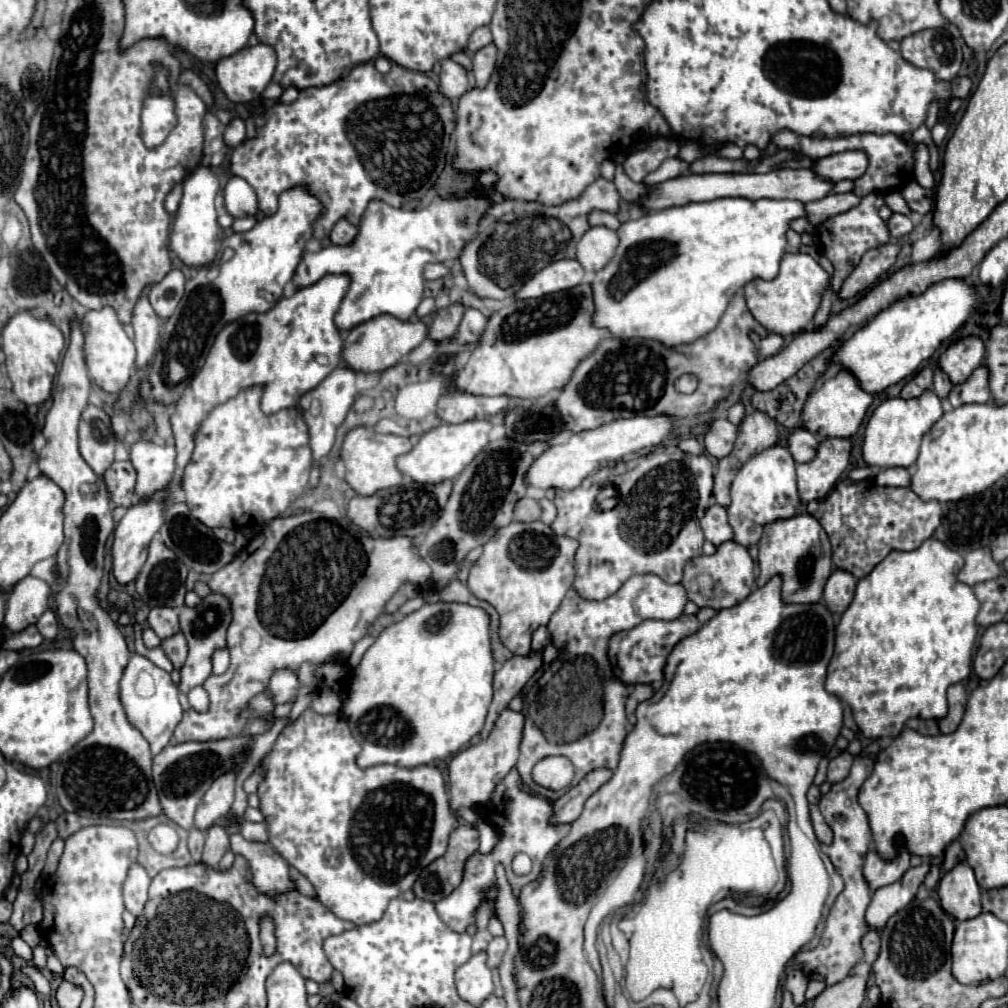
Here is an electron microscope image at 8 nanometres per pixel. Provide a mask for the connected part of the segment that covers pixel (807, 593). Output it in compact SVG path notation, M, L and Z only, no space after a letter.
M809 514L789 518L787 522L773 522L765 526L763 538L759 540L759 568L761 574L755 586L765 586L773 576L781 576L781 598L785 604L817 604L823 598L825 582L833 572L831 544L825 530Z

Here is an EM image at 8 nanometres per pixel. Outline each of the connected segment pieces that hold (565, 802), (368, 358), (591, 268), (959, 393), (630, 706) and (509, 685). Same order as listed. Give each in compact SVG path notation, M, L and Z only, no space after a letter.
M597 768L591 770L575 788L567 790L559 800L553 802L553 814L549 818L549 824L571 824L575 818L579 818L583 810L583 802L599 788L603 782L611 778L611 770L607 768Z
M387 314L371 318L347 332L347 340L343 340L343 366L363 374L381 374L387 368L399 364L413 348L425 340L425 336L427 326L421 322L401 322Z
M593 226L579 240L577 262L587 272L599 272L615 256L617 246L619 246L619 238L617 238L615 230L611 230L607 226Z
M979 366L979 370L975 370L975 374L967 382L963 382L959 386L953 386L953 390L949 392L949 402L951 402L953 408L959 408L963 404L985 404L985 402L991 402L987 368Z
M635 684L631 688L631 694L629 694L629 700L627 700L627 716L629 716L629 722L633 724L635 722L635 708L637 704L649 700L653 696L653 690L649 686L643 686L643 684Z
M529 652L525 656L513 656L511 660L507 660L501 666L499 672L495 672L495 682L493 682L495 696L493 696L491 706L489 706L485 726L481 730L481 738L489 736L497 716L507 708L511 698L523 690L527 680L541 668L541 664L543 664L541 652Z

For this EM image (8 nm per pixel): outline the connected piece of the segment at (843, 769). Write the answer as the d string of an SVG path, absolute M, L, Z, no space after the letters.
M843 750L837 758L833 758L833 760L829 762L827 780L829 780L831 784L841 782L843 778L847 778L847 774L849 774L849 770L851 770L851 764L853 764L853 756L851 756L847 750Z

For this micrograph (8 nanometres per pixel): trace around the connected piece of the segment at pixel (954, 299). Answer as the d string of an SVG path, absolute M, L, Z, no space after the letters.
M965 278L943 280L923 294L905 296L881 310L871 322L841 344L833 356L833 362L839 362L843 368L851 370L869 394L883 392L885 388L913 376L921 362L929 360L941 344L951 340L951 336L971 320L977 306L979 294L973 284Z

